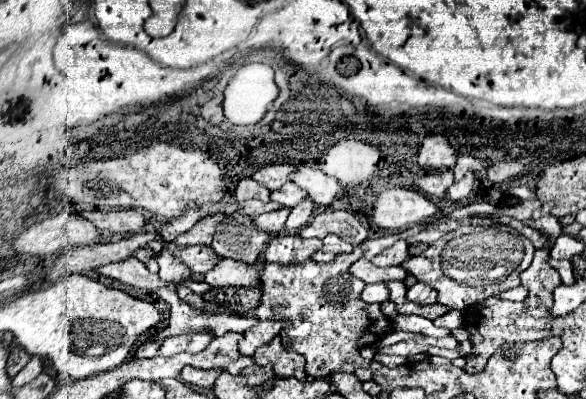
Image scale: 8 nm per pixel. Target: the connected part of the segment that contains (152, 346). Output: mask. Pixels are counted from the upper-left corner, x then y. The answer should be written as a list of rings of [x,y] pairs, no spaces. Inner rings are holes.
[[[158,340],[144,342],[144,344],[140,344],[140,346],[138,346],[136,356],[138,356],[138,358],[152,358],[152,356],[158,352],[158,348],[160,348],[160,342],[158,342]]]

